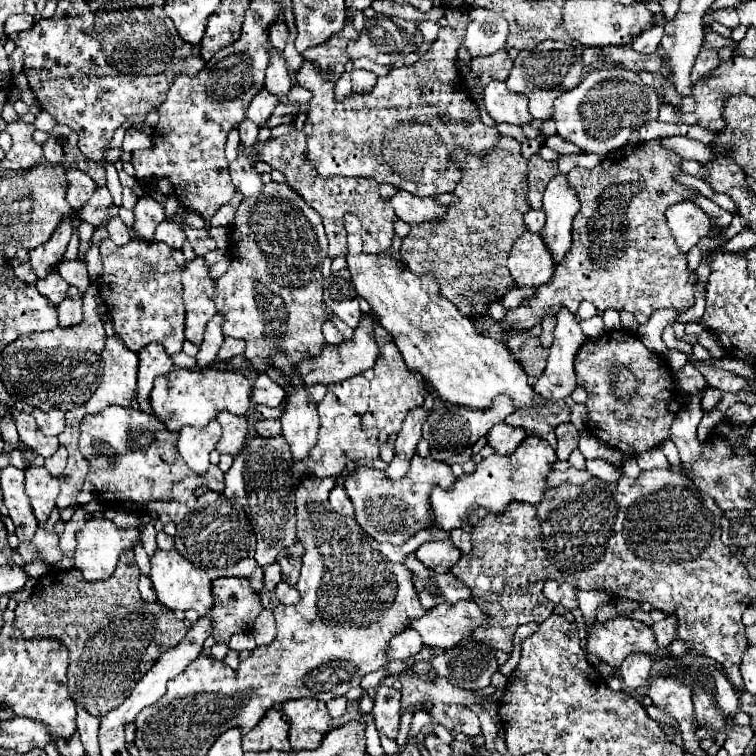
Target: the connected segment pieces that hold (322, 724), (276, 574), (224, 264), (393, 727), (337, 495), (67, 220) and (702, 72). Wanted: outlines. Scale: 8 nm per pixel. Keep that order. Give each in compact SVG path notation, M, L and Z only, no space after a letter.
M295 699L285 701L283 713L289 717L289 741L293 751L317 749L325 733L331 729L331 715L323 701Z
M277 562L264 568L264 586L267 587L269 591L273 591L275 585L281 580L281 569Z
M215 249L215 251L209 251L205 255L205 261L207 261L207 267L209 267L211 277L217 279L217 277L221 277L227 271L231 259L229 259L229 255L227 255L225 249Z
M379 687L375 695L375 727L381 735L387 735L389 739L397 737L399 731L399 709L401 709L401 693L391 687Z
M339 485L333 487L333 491L329 495L329 501L331 501L331 507L337 513L341 513L345 517L353 517L353 503L349 501L349 497L347 497L347 493L345 493L343 487L339 487Z
M65 215L57 229L53 231L53 237L45 245L39 245L31 251L31 265L39 279L45 277L45 273L63 259L71 235L73 235L73 217Z
M701 51L697 55L697 61L693 65L693 71L691 71L691 85L707 79L711 75L713 69L719 67L719 57L717 57L717 51Z

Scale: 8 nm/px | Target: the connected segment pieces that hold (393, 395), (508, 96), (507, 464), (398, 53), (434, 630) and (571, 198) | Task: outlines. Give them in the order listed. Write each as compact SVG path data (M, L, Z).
M375 321L373 325L373 333L375 333L375 341L379 345L379 357L375 361L375 377L371 381L371 397L369 397L369 409L367 413L361 415L361 425L365 429L381 429L387 433L397 433L401 429L401 423L405 419L405 415L411 411L411 407L417 407L423 403L423 385L413 383L411 377L413 373L407 369L397 345L393 345L393 339L389 337L389 333L385 333L385 329L381 329L381 325Z
M491 81L483 91L483 103L487 113L497 123L511 123L511 125L529 125L533 121L531 113L527 111L525 97L509 93L505 83Z
M537 435L525 437L525 441L515 449L513 455L499 455L493 453L487 459L483 459L477 465L477 471L473 475L463 475L461 479L455 481L453 489L433 489L431 493L431 505L433 505L433 525L429 529L457 529L463 523L467 523L467 513L471 505L479 505L483 509L489 509L493 513L501 513L507 509L509 503L521 501L521 503L531 503L537 505L541 503L545 491L551 487L547 485L547 475L557 463L555 449Z
M373 17L365 21L365 29L357 41L349 43L351 59L367 57L379 65L395 65L413 53L417 25L399 17Z
M459 601L455 605L441 603L429 609L423 617L413 619L411 627L421 633L425 645L447 651L471 641L473 631L487 625L487 621L487 613L483 613L475 601Z
M559 173L549 181L543 197L543 213L547 221L541 235L553 263L559 265L571 249L571 223L579 213L579 199L575 189L569 187L565 175Z

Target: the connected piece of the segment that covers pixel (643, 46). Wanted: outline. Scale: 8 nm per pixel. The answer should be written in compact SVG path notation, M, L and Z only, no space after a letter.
M653 27L653 29L647 29L645 33L641 33L641 37L637 37L631 47L637 51L637 53L645 53L645 55L651 55L659 49L659 43L661 43L661 37L663 37L663 27Z

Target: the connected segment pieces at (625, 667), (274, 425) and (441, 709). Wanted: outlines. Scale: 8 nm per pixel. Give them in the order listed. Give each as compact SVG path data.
M633 653L633 657L627 657L623 661L623 665L619 667L619 675L621 681L625 683L627 689L637 689L637 687L645 687L649 681L649 673L651 673L651 657L645 657L645 653Z
M261 419L255 423L255 431L261 437L279 437L281 435L281 423L279 423L279 419Z
M437 703L429 715L435 723L443 725L445 729L463 733L467 737L475 737L481 731L477 715L471 709L461 707L457 703Z

